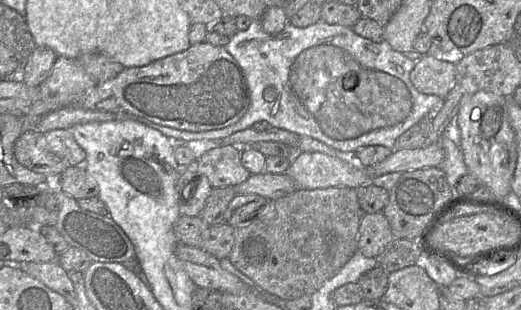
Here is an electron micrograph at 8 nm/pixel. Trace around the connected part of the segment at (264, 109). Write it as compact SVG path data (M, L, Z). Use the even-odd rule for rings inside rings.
M252 20L245 31L237 31L224 46L242 68L250 91L250 106L236 123L222 129L191 132L157 125L127 112L107 112L61 108L43 115L36 125L36 131L44 134L55 129L69 129L77 124L133 120L158 130L171 141L180 139L190 142L197 140L223 140L225 137L251 128L257 121L267 121L272 127L285 129L301 136L310 136L334 150L352 155L356 150L381 145L394 149L397 138L428 114L434 114L444 104L444 99L419 92L410 81L410 73L417 62L405 54L395 51L385 42L375 43L357 35L352 28L327 24L320 21L306 28L297 28L290 22L277 35L266 33L260 20Z

